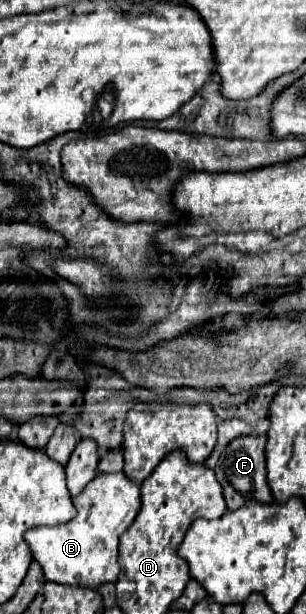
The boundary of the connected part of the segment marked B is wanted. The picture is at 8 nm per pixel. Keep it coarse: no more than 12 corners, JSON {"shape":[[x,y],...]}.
{"shape":[[125,472],[97,474],[77,516],[25,532],[51,582],[119,576],[119,536],[141,508]]}

